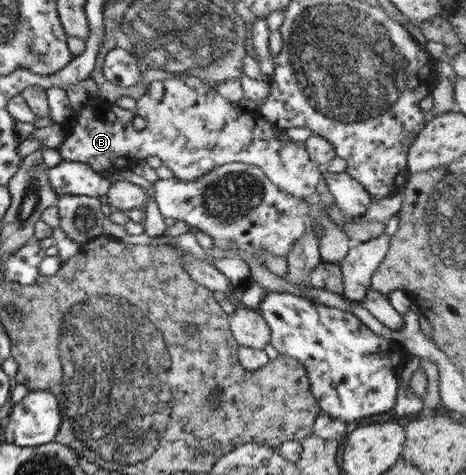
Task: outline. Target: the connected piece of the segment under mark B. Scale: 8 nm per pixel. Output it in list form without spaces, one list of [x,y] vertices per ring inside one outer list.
[[[184,76],[150,82],[144,94],[136,99],[136,114],[145,121],[145,128],[136,130],[131,122],[123,122],[115,118],[112,113],[106,115],[106,105],[94,105],[92,109],[84,107],[78,114],[74,114],[64,126],[65,137],[61,143],[52,149],[57,151],[60,161],[75,161],[85,163],[96,171],[114,171],[129,168],[146,157],[158,157],[161,163],[168,167],[176,180],[192,181],[211,169],[220,167],[228,162],[242,162],[258,166],[265,176],[284,193],[304,200],[315,196],[314,187],[318,181],[321,167],[310,161],[303,142],[282,142],[277,138],[276,127],[260,117],[258,113],[248,114],[237,105],[229,103],[221,97],[214,84],[205,82],[194,76]]]

